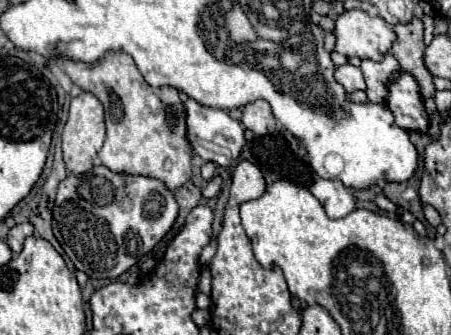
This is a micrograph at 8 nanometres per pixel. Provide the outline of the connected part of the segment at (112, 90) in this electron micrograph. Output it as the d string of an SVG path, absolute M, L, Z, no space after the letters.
M109 53L101 61L87 65L87 63L73 63L71 59L57 57L55 63L71 77L75 85L93 93L105 107L105 123L107 123L107 139L99 151L99 161L113 173L121 175L143 175L151 179L159 179L165 183L169 191L185 185L191 179L191 147L185 139L185 107L179 99L179 91L173 87L151 87L145 83L143 75L139 73L137 65L129 55Z

